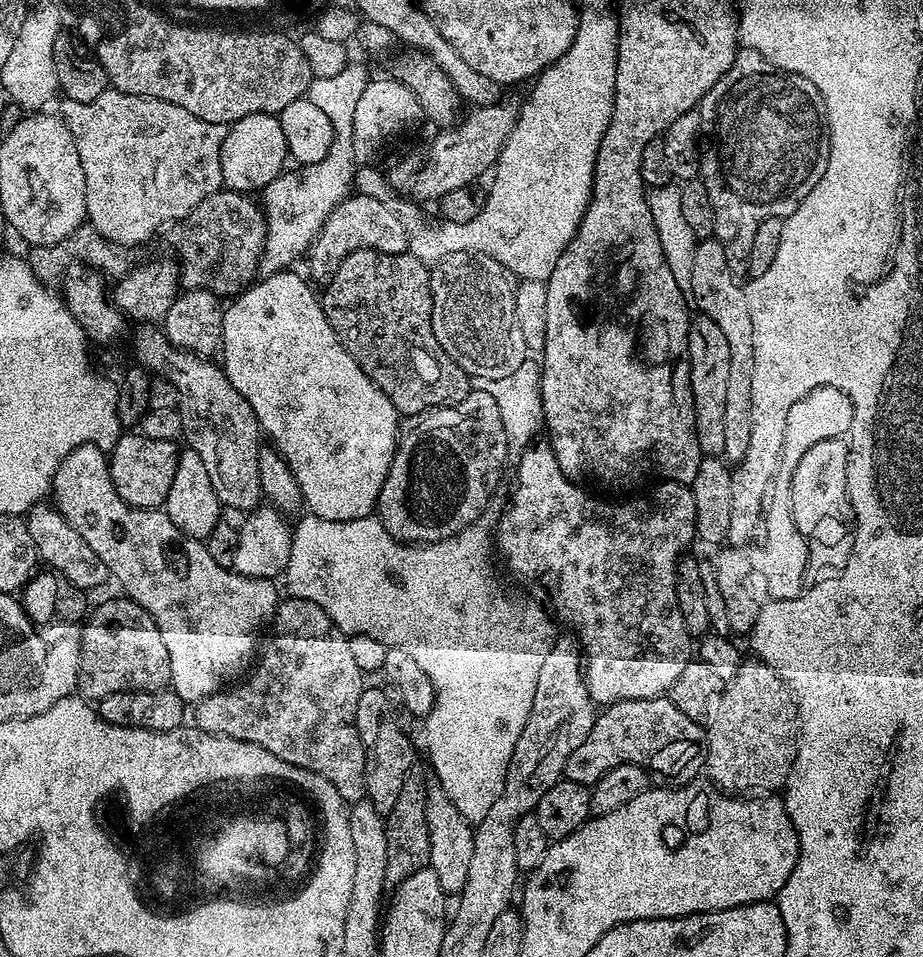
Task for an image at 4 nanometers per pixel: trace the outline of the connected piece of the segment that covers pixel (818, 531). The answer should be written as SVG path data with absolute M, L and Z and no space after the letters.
M826 436L820 440L812 440L800 456L796 456L796 464L792 464L792 472L788 472L788 513L794 518L796 536L804 540L804 552L809 558L816 556L840 556L846 558L855 553L859 541L859 526L856 519L855 500L846 486L826 486Z

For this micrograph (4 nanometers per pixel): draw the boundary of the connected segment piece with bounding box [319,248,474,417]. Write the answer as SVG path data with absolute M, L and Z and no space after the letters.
M363 248L362 250L354 250L340 263L338 270L334 270L332 277L323 285L324 292L319 293L320 305L334 330L334 334L340 339L344 349L354 358L354 362L358 362L358 366L362 366L364 373L380 387L382 394L386 394L386 398L390 398L390 402L394 402L396 411L400 413L401 417L413 416L419 412L428 412L432 408L442 408L446 404L457 404L462 402L462 398L466 398L466 394L473 391L474 388L470 377L462 371L458 366L458 362L454 362L454 358L450 358L444 353L442 346L438 346L438 342L434 338L431 281L429 265L418 262L418 258L414 258L408 251L390 254L389 252L380 252L377 248Z

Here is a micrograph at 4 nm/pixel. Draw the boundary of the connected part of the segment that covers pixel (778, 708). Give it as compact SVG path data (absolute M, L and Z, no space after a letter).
M755 658L741 663L738 674L725 683L722 702L706 731L706 776L717 784L713 784L717 789L732 794L748 794L751 788L761 788L764 794L783 789L796 757L796 703L784 679L768 664Z

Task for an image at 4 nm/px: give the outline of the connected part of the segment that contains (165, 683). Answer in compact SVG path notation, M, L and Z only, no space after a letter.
M119 599L108 600L97 608L95 605L78 632L82 653L78 692L89 702L99 702L106 694L153 692L169 687L172 682L166 642L162 642L154 618L133 600Z

